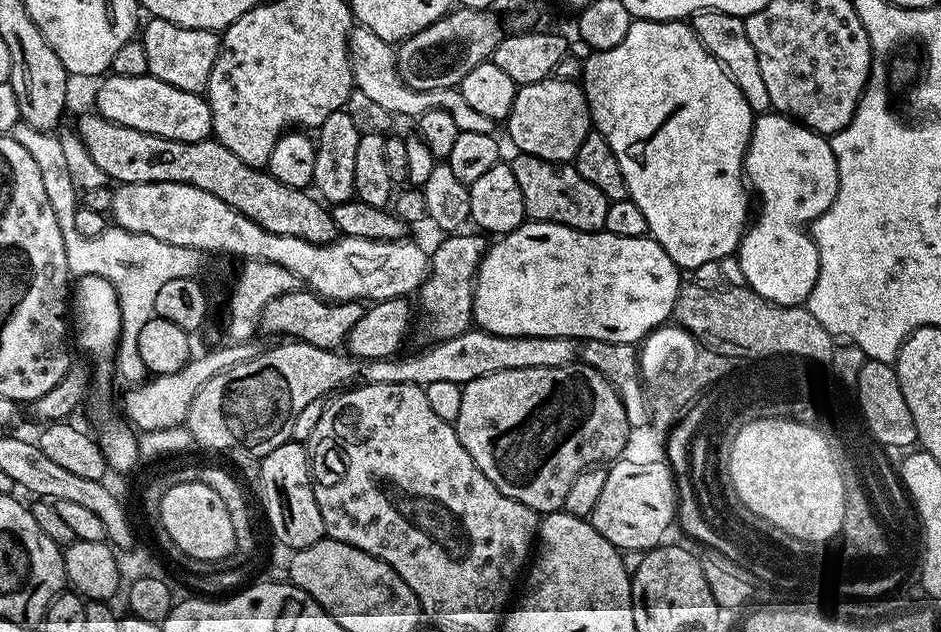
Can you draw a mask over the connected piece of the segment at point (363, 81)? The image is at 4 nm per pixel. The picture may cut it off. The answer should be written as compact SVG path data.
M359 26L353 27L348 36L348 54L352 61L352 83L355 91L368 95L371 100L378 102L378 106L392 113L393 117L418 118L431 108L445 108L454 118L459 131L474 134L497 131L497 121L486 118L486 114L478 114L478 110L467 105L466 101L460 99L455 91L416 92L410 86L406 86L396 69L396 48L389 41L378 38L378 34Z

